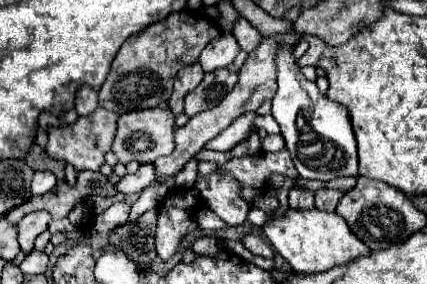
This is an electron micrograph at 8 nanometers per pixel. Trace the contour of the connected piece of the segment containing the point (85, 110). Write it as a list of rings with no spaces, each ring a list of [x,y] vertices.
[[[82,85],[76,91],[76,99],[74,99],[74,109],[78,115],[88,115],[92,113],[92,109],[98,107],[98,89],[90,87],[90,85]]]

